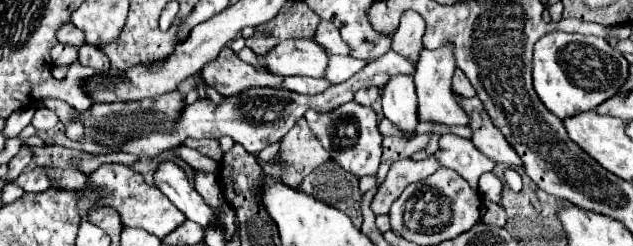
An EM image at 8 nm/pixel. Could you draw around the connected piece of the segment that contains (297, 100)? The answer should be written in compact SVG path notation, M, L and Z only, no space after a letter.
M387 51L383 57L371 61L367 67L363 67L359 73L355 73L351 79L347 79L345 83L339 85L331 85L327 87L323 93L319 95L299 95L293 91L285 91L285 89L271 89L271 87L257 87L257 89L247 89L245 93L233 95L233 97L225 97L225 101L221 105L215 105L213 101L195 101L193 105L187 105L183 109L183 115L175 121L175 125L171 125L167 131L151 131L147 135L139 135L137 139L131 139L119 147L103 147L99 143L95 143L91 137L83 135L79 141L71 141L65 133L57 131L51 139L51 145L59 145L59 147L67 147L67 149L75 149L75 151L85 151L85 153L93 153L93 155L103 155L103 153L113 153L113 151L123 151L123 153L133 153L133 155L147 157L155 157L167 149L173 147L181 147L185 143L185 139L203 139L203 137L213 137L219 139L223 135L229 135L235 143L243 145L245 151L249 153L259 153L261 149L265 149L271 143L281 141L287 131L297 123L297 119L301 119L305 115L305 111L313 109L313 111L321 111L327 113L331 109L337 109L339 105L345 105L347 101L353 99L353 93L357 89L363 87L383 87L385 81L391 75L397 73L415 73L415 67L405 59L399 57L395 51Z

